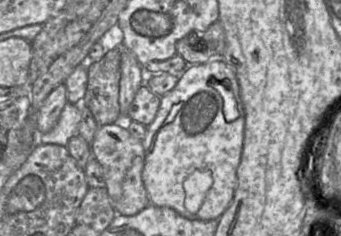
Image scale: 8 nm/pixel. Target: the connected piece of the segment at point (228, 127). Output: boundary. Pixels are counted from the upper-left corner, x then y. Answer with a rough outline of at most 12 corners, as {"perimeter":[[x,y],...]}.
{"perimeter":[[222,58],[188,65],[142,141],[150,204],[218,220],[245,111]]}

